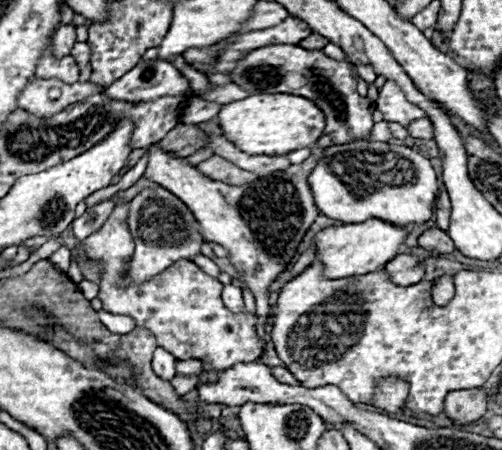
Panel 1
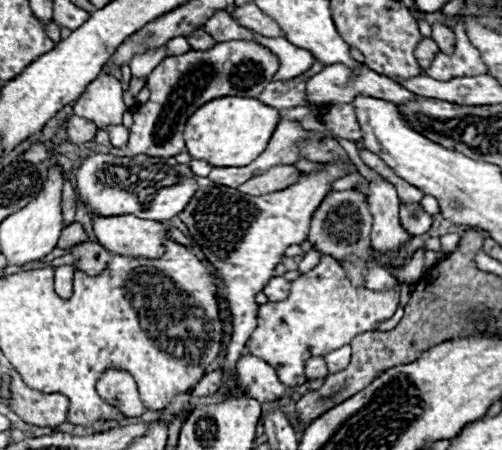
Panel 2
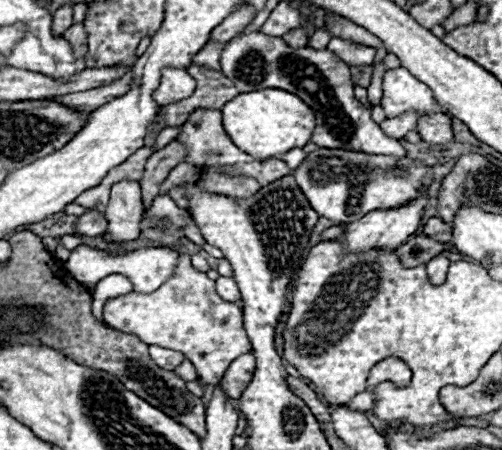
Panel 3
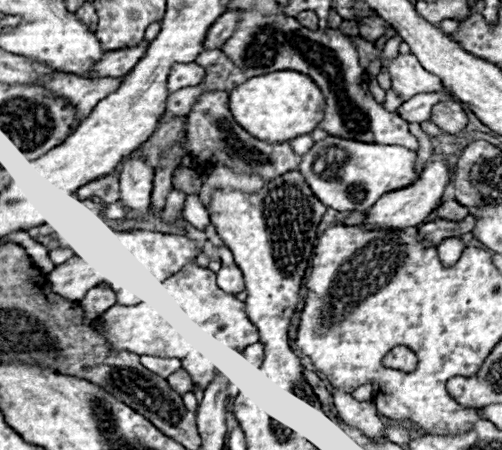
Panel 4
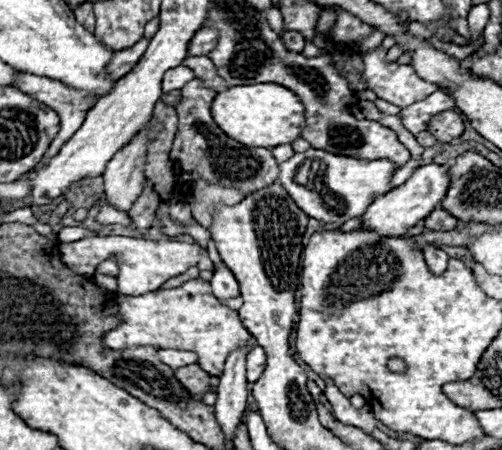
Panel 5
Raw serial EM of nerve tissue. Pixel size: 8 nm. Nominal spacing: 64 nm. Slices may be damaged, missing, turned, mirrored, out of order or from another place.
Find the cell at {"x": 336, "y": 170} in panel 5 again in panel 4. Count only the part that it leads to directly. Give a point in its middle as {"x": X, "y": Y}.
{"x": 369, "y": 171}

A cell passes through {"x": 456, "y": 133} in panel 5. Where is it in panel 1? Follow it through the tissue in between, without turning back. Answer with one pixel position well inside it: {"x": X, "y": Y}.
{"x": 423, "y": 129}

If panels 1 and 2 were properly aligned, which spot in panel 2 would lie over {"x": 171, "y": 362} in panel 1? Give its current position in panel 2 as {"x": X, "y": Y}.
{"x": 332, "y": 360}

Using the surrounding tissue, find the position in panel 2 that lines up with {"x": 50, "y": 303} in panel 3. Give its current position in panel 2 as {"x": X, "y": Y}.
{"x": 439, "y": 301}

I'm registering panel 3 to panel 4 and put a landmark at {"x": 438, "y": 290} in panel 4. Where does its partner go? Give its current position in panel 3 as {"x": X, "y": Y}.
{"x": 428, "y": 301}

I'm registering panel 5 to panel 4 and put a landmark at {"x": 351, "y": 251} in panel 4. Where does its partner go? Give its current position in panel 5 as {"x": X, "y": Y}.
{"x": 335, "y": 263}

